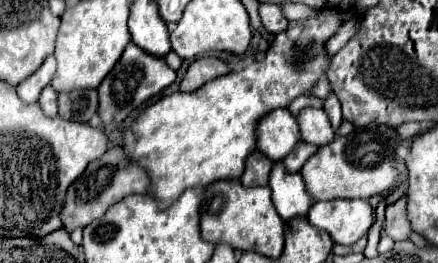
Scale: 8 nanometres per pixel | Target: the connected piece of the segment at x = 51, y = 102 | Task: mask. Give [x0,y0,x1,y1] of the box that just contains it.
[40,86,58,116]

